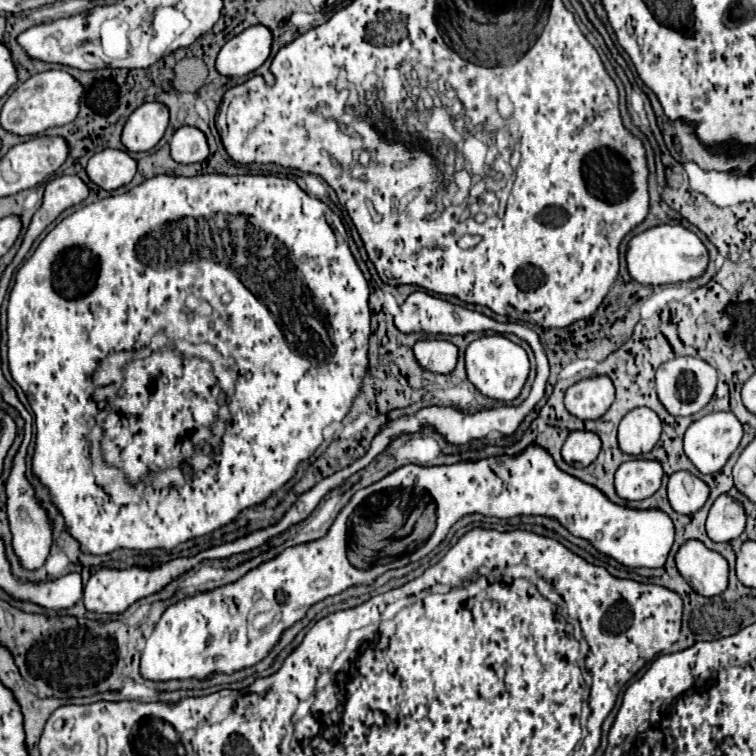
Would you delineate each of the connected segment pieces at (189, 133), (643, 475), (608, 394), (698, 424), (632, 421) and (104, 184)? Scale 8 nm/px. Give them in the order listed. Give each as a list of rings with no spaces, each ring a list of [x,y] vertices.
[[[182,126],[170,140],[172,158],[180,164],[194,164],[208,158],[208,142],[202,130],[194,126]]]
[[[628,460],[616,470],[616,492],[624,500],[644,500],[662,484],[662,464],[658,460]]]
[[[590,376],[566,390],[566,408],[582,420],[596,420],[614,402],[614,384],[608,376]]]
[[[710,412],[688,426],[684,434],[684,452],[702,474],[712,474],[718,472],[728,462],[728,458],[736,452],[740,440],[742,424],[732,412]]]
[[[646,406],[628,412],[618,426],[620,450],[632,456],[650,452],[662,434],[662,422],[658,414]]]
[[[106,148],[88,160],[86,172],[92,182],[110,192],[128,184],[134,178],[136,160],[126,150]]]

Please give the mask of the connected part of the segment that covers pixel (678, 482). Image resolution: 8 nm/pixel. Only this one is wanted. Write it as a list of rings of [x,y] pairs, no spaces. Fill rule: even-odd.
[[[688,470],[674,472],[668,480],[670,506],[680,514],[694,514],[704,506],[708,496],[710,496],[708,484]]]

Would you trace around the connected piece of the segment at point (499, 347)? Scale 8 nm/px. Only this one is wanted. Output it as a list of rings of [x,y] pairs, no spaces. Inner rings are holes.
[[[490,334],[490,336],[482,336],[468,344],[466,370],[468,370],[468,380],[484,396],[494,398],[494,400],[514,400],[520,394],[520,390],[528,378],[530,362],[528,362],[526,350],[520,344],[508,340],[502,334]]]

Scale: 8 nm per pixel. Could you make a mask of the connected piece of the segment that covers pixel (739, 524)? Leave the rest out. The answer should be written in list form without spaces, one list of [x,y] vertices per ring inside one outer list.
[[[728,494],[718,496],[706,520],[708,536],[714,542],[728,542],[738,538],[744,532],[744,526],[746,526],[744,506]]]

